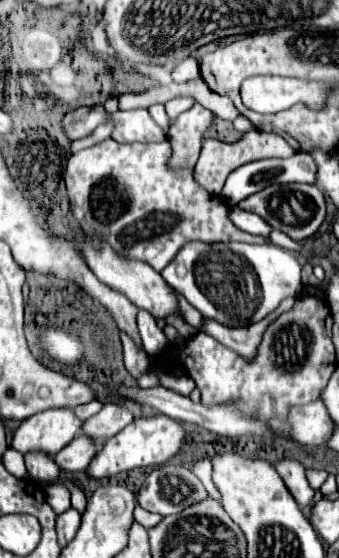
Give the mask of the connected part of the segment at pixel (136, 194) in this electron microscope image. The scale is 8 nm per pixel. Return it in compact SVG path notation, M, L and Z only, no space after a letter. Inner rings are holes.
M105 139L99 145L83 149L71 155L65 169L67 193L71 199L71 211L79 221L81 229L95 239L95 235L105 237L111 247L123 257L133 257L147 261L155 271L161 271L177 251L189 241L247 241L247 243L265 243L255 235L249 235L233 225L229 219L229 207L219 195L211 195L195 181L195 169L191 167L171 167L171 145L169 141L161 143L117 143Z

